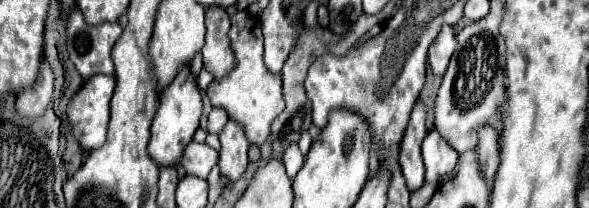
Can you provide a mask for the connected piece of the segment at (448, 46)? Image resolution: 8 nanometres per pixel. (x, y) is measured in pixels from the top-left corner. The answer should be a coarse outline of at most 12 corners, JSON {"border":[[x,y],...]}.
{"border":[[440,29],[430,45],[428,63],[434,75],[446,73],[456,47],[454,29]]}

